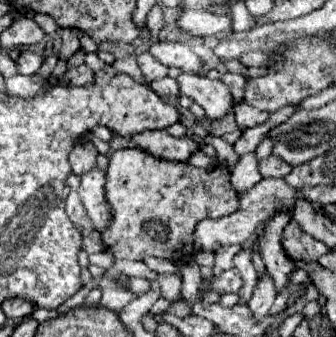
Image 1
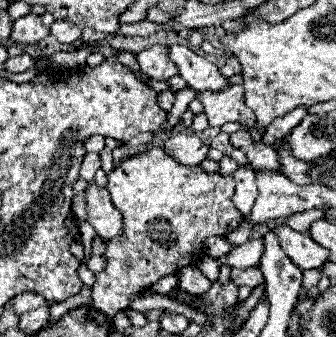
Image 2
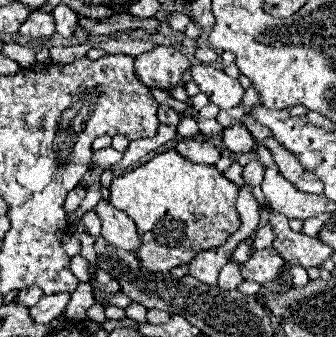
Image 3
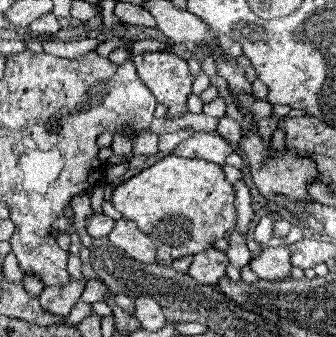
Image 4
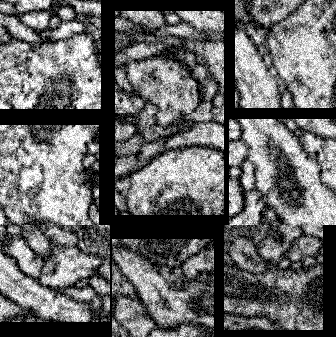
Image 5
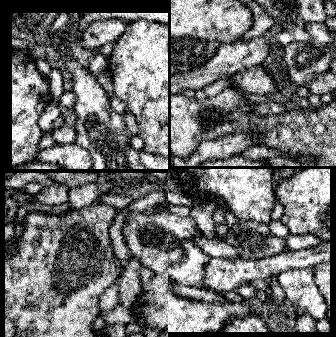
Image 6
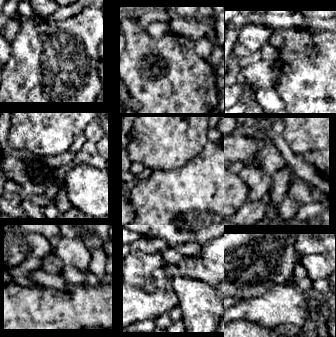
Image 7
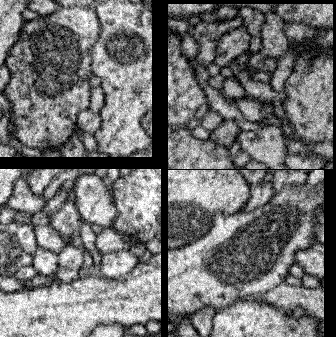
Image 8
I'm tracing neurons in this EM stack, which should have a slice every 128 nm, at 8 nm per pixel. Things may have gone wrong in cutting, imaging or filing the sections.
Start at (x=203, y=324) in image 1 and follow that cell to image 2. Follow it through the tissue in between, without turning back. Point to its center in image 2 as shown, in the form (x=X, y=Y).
(x=175, y=324)

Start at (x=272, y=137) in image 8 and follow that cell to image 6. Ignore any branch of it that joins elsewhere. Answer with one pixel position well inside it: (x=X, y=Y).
(x=71, y=158)

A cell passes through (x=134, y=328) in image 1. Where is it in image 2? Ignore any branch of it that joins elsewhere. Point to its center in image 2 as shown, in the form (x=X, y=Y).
(x=122, y=324)

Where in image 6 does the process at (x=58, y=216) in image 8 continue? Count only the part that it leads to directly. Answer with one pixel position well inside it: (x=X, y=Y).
(x=253, y=241)

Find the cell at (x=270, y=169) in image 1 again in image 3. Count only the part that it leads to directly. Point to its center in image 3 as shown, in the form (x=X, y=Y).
(x=237, y=140)

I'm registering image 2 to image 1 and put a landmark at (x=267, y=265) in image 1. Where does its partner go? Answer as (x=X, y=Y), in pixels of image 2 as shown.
(x=267, y=265)

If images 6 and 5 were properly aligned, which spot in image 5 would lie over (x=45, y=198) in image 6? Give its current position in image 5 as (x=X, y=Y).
(x=30, y=21)

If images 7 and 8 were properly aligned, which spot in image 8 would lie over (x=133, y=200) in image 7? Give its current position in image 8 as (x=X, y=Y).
(x=116, y=194)

